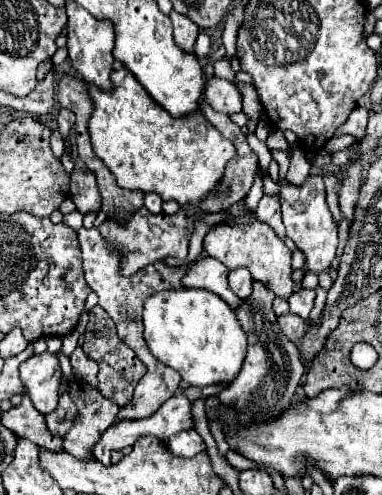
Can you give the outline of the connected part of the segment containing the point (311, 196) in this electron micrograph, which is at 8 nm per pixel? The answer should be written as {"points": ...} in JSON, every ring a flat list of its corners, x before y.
{"points":[[260,168,262,174,262,190,268,196,278,196,280,198,280,206,282,206,282,222,286,226,286,234,290,240,294,240,294,244,302,250,306,262,302,266,304,274,314,272,320,274,324,268,328,268,336,256,336,246,338,246,338,228,332,220,332,214,326,206,326,188,324,188,324,180,320,176,308,176,308,180,300,186,292,186,292,184,278,184,270,178,270,174]]}

